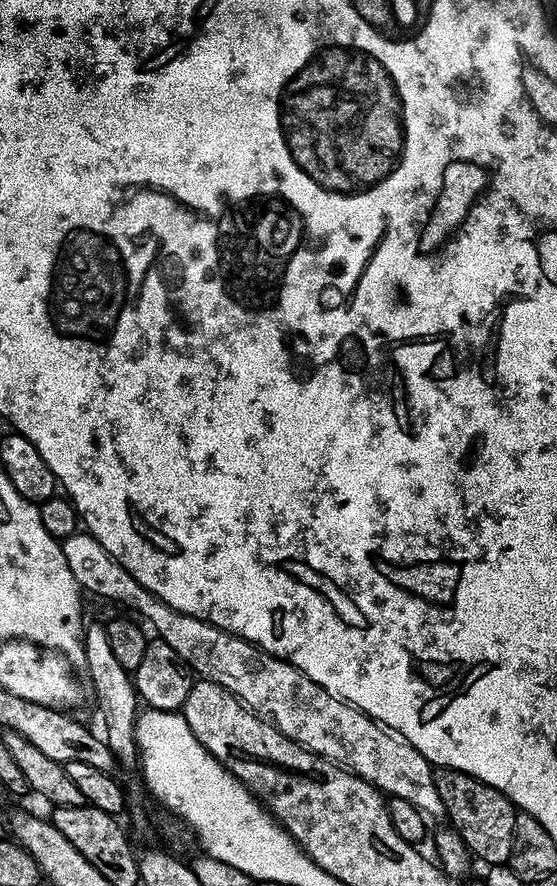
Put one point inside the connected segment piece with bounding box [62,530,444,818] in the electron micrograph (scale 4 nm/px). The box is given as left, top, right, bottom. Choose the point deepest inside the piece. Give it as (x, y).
(274, 689)

